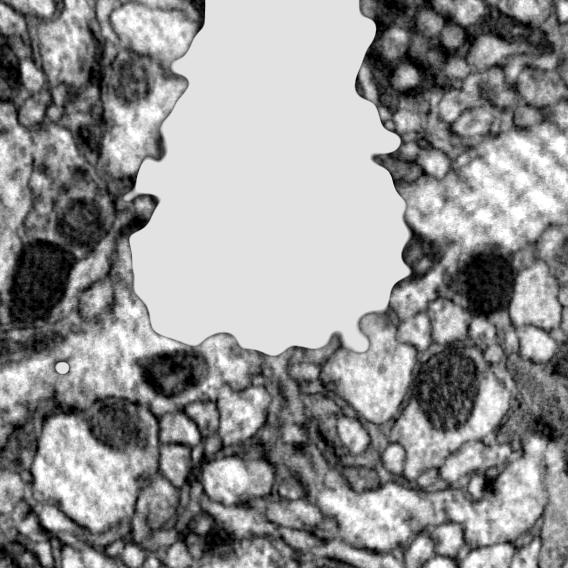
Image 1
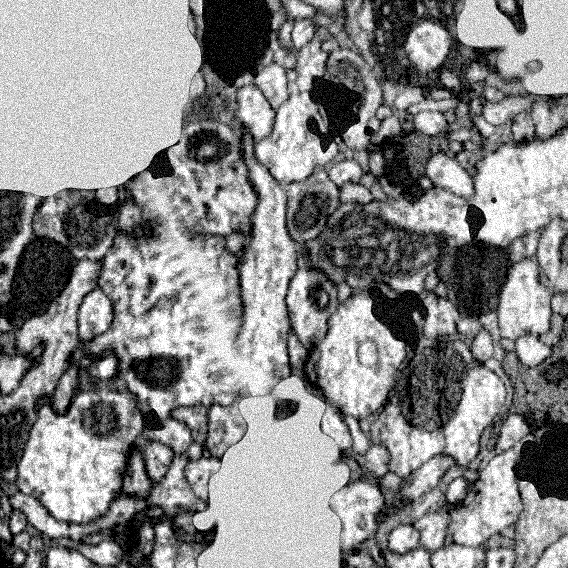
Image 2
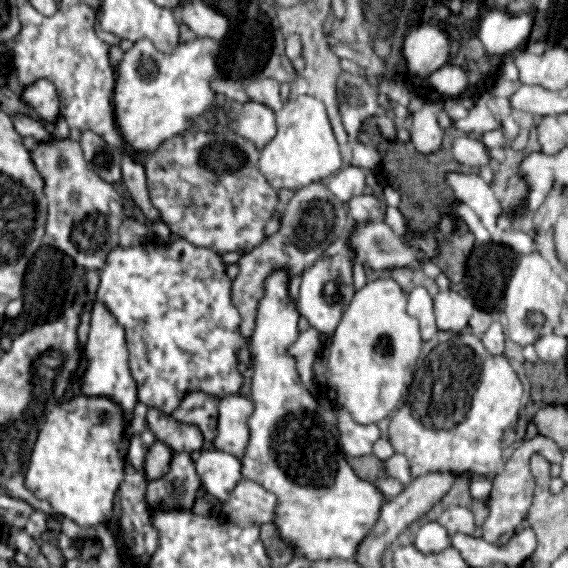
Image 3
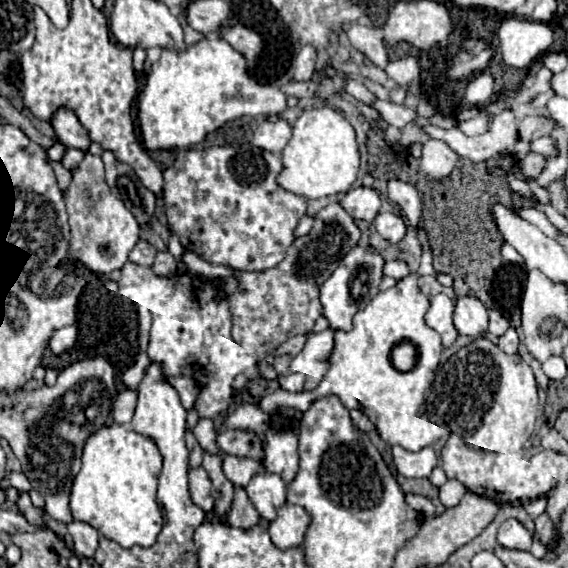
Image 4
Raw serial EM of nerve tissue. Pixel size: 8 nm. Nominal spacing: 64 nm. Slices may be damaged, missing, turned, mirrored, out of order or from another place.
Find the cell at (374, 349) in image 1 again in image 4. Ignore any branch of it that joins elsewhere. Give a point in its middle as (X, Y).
(378, 399)

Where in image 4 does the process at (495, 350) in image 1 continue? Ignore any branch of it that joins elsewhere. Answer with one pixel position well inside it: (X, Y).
(509, 342)

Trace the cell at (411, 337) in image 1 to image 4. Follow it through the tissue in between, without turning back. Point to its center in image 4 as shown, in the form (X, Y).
(440, 317)

